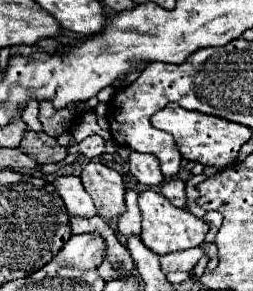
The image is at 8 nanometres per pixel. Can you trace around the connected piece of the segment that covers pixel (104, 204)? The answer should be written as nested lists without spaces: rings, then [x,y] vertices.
[[[90,161],[80,177],[100,217],[108,221],[118,221],[126,213],[126,201],[124,201],[126,187],[118,171],[98,161]]]

